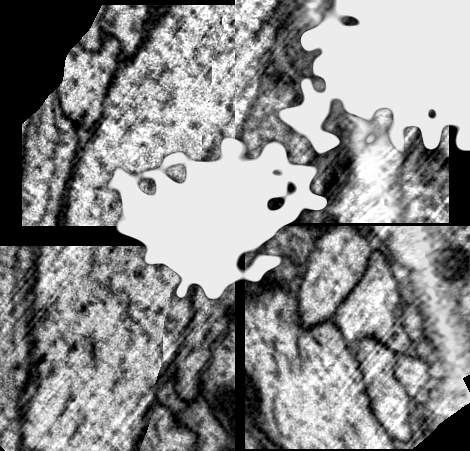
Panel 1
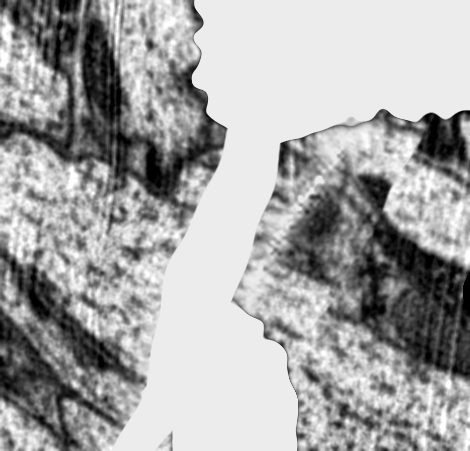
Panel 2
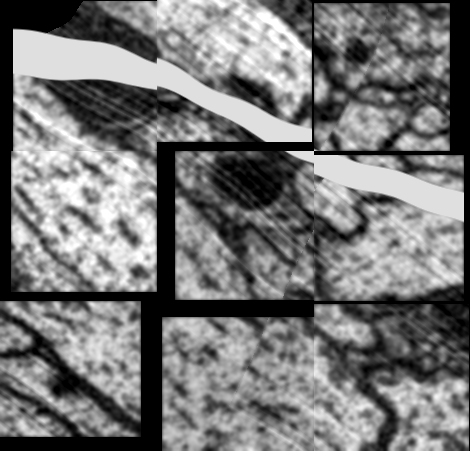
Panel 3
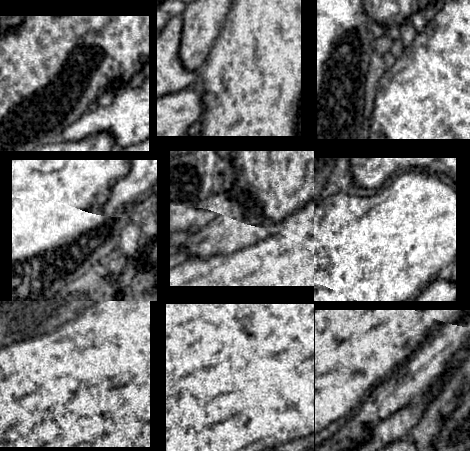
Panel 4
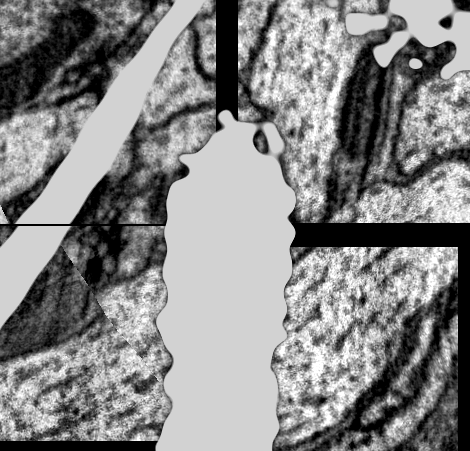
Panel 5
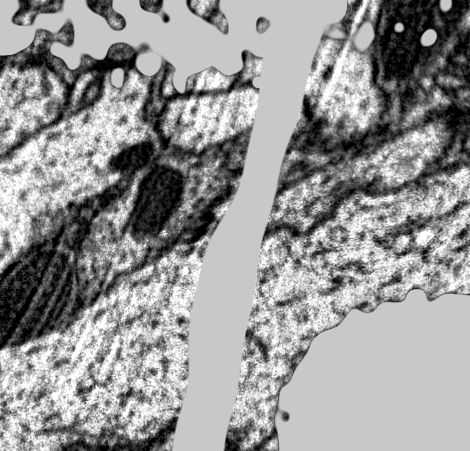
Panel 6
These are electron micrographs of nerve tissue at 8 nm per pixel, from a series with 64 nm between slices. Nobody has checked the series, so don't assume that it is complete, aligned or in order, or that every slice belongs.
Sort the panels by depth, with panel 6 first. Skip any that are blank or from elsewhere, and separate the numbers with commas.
6, 3, 1, 2, 5, 4

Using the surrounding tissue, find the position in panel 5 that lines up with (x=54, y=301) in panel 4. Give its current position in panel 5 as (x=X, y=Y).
(x=63, y=312)

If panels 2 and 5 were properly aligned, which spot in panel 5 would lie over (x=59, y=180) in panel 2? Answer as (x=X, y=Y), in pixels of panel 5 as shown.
(x=411, y=198)

